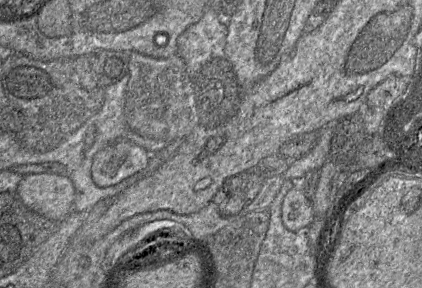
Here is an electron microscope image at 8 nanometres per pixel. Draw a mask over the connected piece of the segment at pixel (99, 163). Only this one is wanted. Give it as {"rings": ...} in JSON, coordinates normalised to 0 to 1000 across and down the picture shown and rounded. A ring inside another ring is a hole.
{"rings":[[[280,483],[235,521],[218,563],[216,611],[235,649],[256,649],[339,590],[355,531],[301,486]]]}

